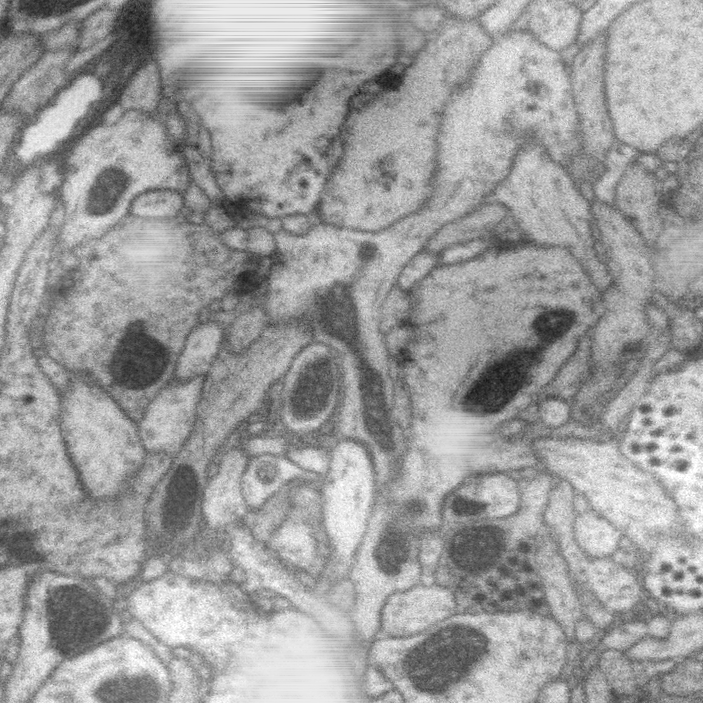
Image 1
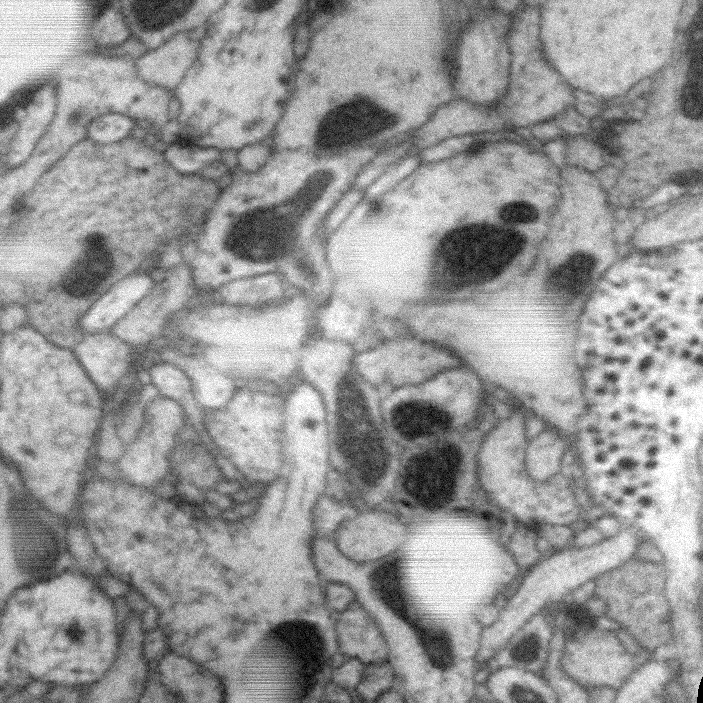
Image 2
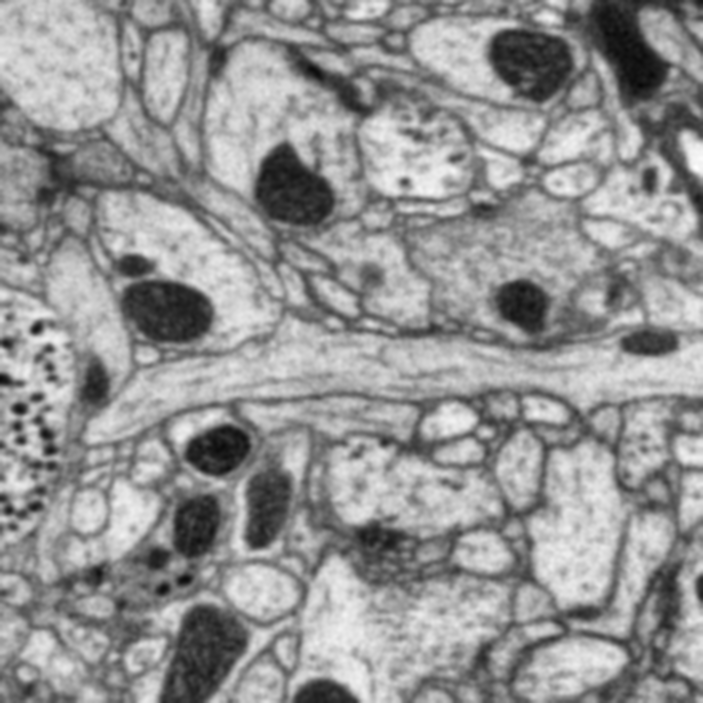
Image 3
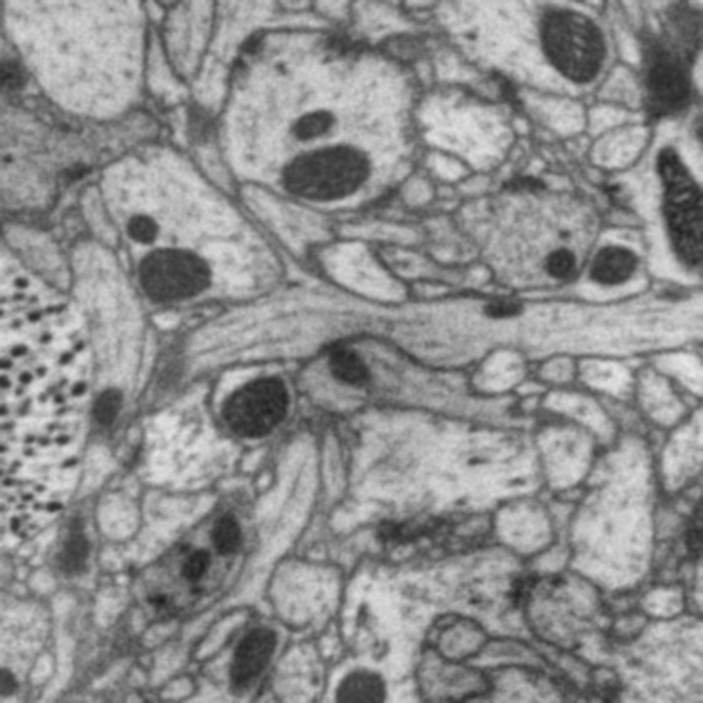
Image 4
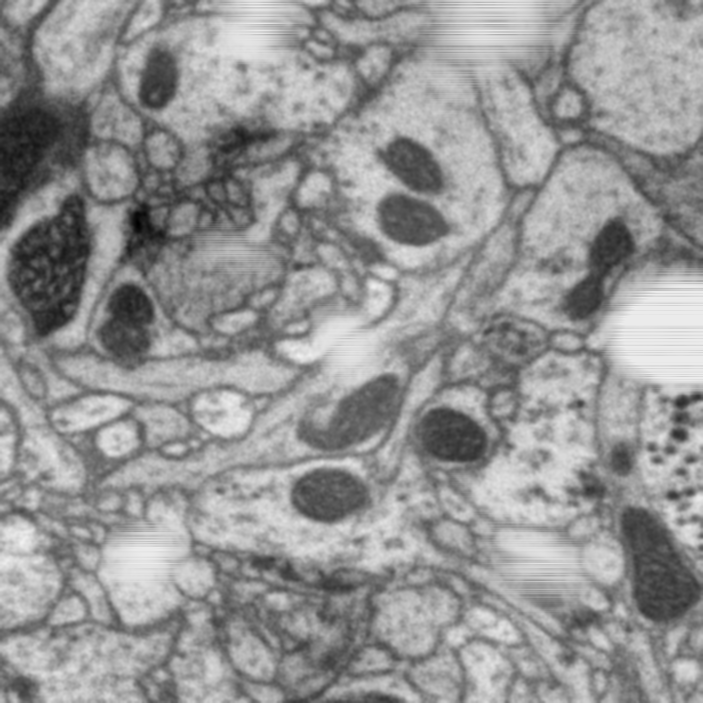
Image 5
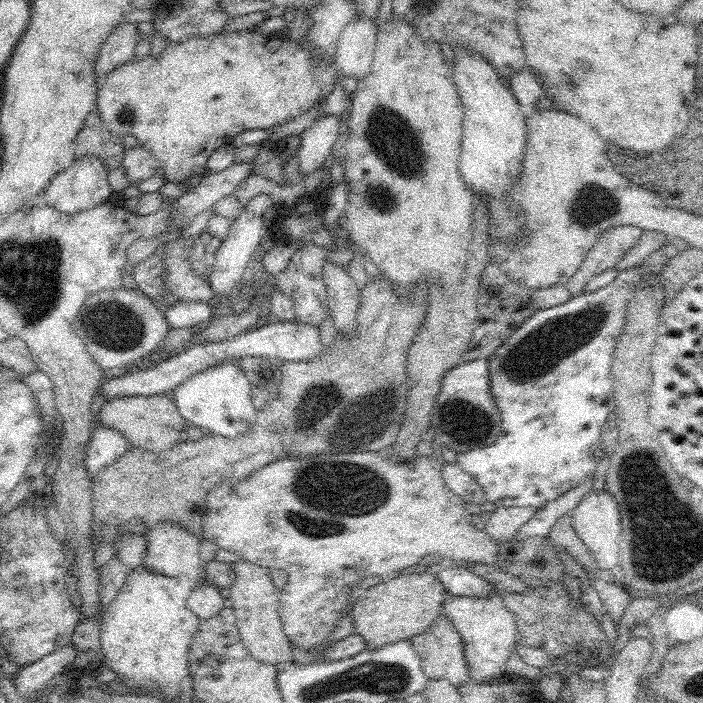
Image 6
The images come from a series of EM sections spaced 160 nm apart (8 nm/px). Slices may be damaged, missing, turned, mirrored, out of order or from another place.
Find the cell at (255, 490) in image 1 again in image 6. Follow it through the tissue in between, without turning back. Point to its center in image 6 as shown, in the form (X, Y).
(223, 403)

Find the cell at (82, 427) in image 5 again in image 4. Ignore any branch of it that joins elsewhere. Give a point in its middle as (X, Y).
(685, 368)

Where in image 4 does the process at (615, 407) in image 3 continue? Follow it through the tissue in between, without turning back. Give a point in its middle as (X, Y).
(661, 405)

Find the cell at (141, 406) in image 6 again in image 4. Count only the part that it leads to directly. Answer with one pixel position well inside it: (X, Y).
(559, 371)

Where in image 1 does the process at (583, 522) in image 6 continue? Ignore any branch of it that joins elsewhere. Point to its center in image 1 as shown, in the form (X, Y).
(599, 538)

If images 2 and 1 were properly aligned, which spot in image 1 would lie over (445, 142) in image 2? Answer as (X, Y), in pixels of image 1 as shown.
(483, 235)

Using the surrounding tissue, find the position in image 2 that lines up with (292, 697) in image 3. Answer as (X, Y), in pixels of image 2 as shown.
(327, 641)

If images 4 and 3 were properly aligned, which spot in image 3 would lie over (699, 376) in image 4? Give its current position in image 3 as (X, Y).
(661, 428)

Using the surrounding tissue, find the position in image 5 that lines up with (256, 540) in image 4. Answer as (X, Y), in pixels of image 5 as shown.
(474, 555)

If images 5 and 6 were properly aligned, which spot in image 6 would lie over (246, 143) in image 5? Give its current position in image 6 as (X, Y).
(238, 137)

